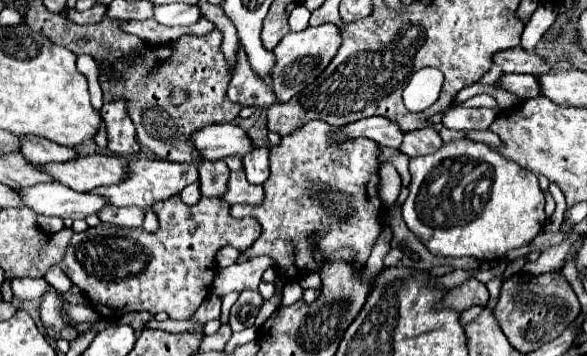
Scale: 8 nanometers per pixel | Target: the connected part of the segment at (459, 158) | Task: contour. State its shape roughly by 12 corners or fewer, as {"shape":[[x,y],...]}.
{"shape":[[486,143],[412,157],[402,219],[432,255],[500,261],[546,221]]}

